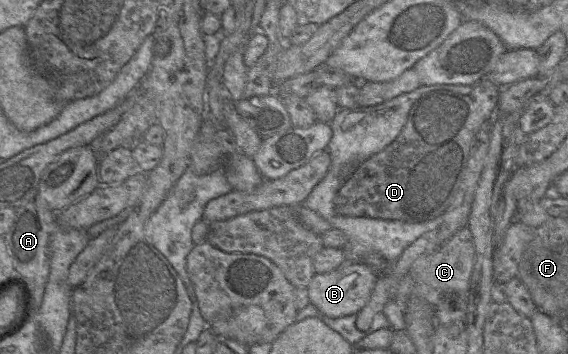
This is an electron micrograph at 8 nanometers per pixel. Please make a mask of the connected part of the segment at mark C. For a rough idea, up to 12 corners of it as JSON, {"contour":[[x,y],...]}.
{"contour":[[467,225],[407,274],[379,275],[357,329],[392,300],[467,303],[474,254]]}

